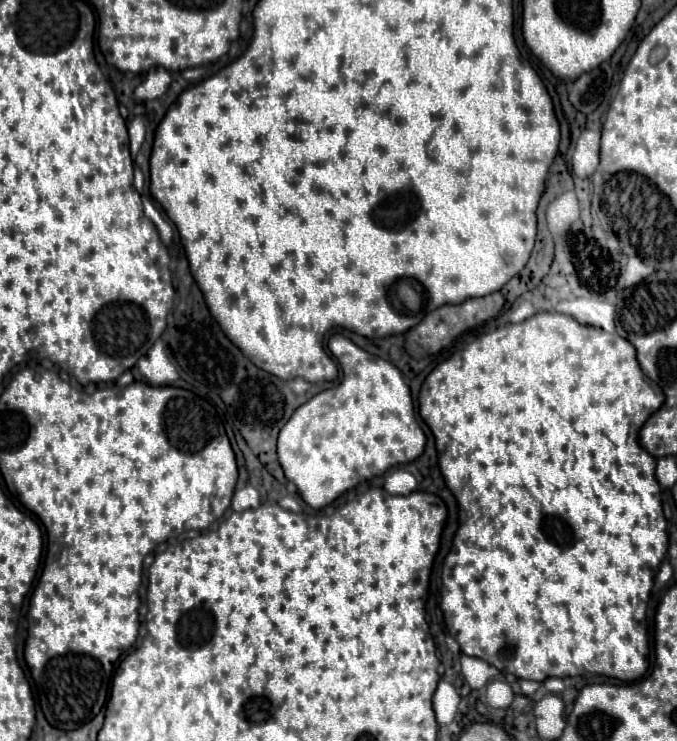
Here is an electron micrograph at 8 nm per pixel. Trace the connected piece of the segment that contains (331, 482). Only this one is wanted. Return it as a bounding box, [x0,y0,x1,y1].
[277,334,425,510]

